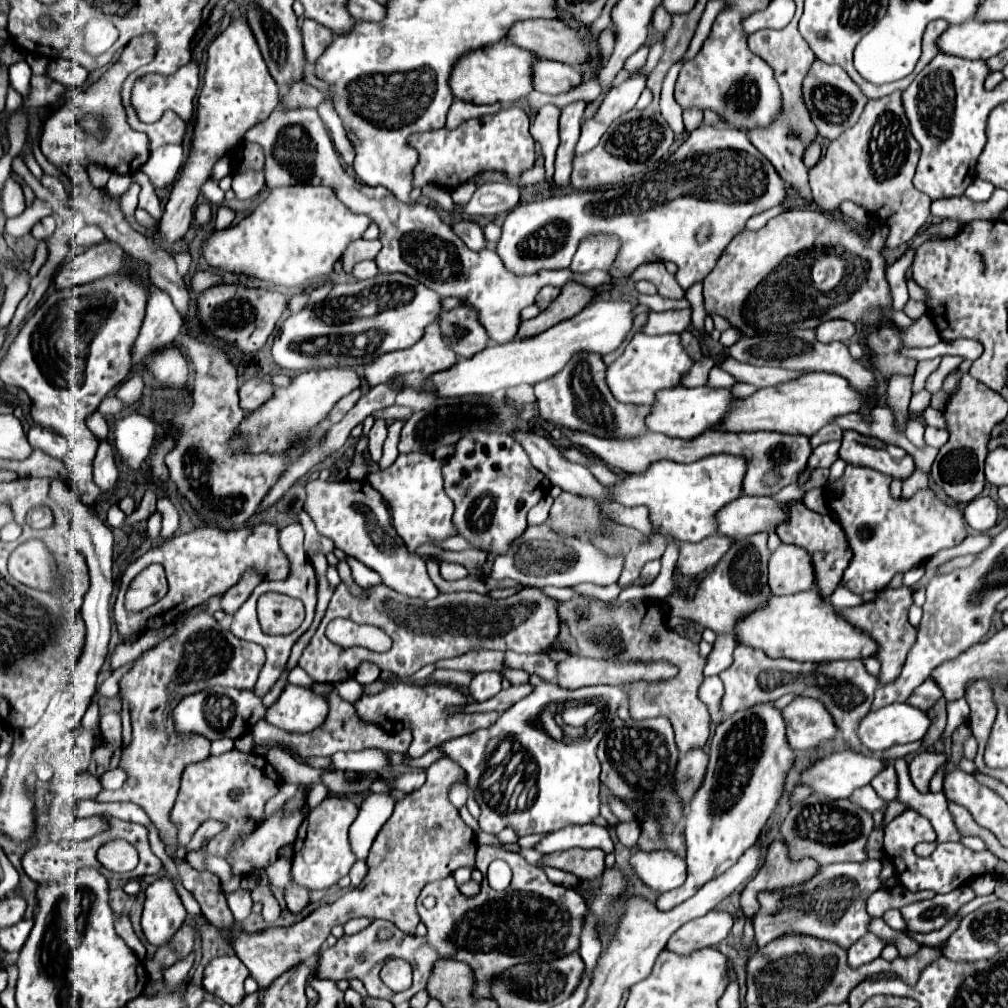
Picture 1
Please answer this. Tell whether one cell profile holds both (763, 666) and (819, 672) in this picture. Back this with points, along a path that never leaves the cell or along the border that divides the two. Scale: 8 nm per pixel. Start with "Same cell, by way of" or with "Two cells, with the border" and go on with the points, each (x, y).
Same cell, by way of (804, 680)

